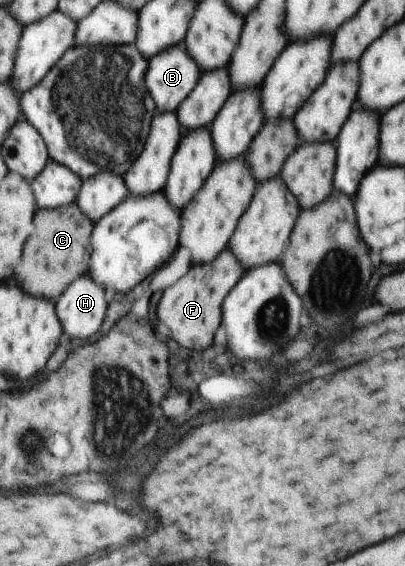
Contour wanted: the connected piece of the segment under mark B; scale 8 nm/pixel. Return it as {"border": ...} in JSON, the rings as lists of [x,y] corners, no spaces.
{"border":[[[179,43],[149,60],[147,85],[160,112],[177,112],[198,84],[200,68]]]}

